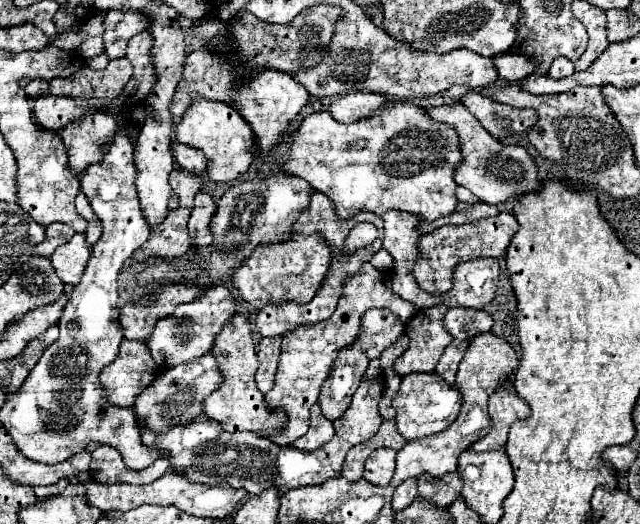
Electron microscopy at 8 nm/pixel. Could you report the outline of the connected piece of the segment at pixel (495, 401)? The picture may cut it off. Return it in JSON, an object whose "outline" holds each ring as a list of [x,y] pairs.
{"outline":[[[506,381],[498,387],[498,391],[488,401],[488,413],[492,419],[490,433],[474,443],[474,451],[492,451],[502,449],[508,439],[508,429],[516,421],[524,421],[530,417],[530,407],[514,393],[512,383]]]}

